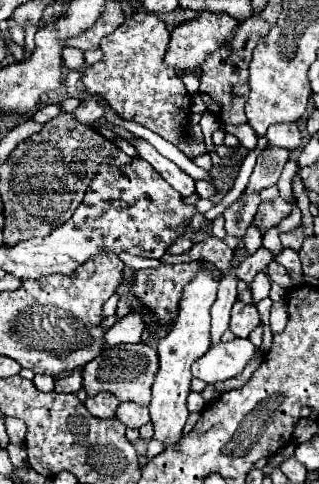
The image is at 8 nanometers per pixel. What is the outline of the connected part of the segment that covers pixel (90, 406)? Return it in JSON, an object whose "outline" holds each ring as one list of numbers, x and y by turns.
{"outline":[[96,395,94,399,86,399,86,409,100,419,114,419,118,405,120,403,114,395]]}

